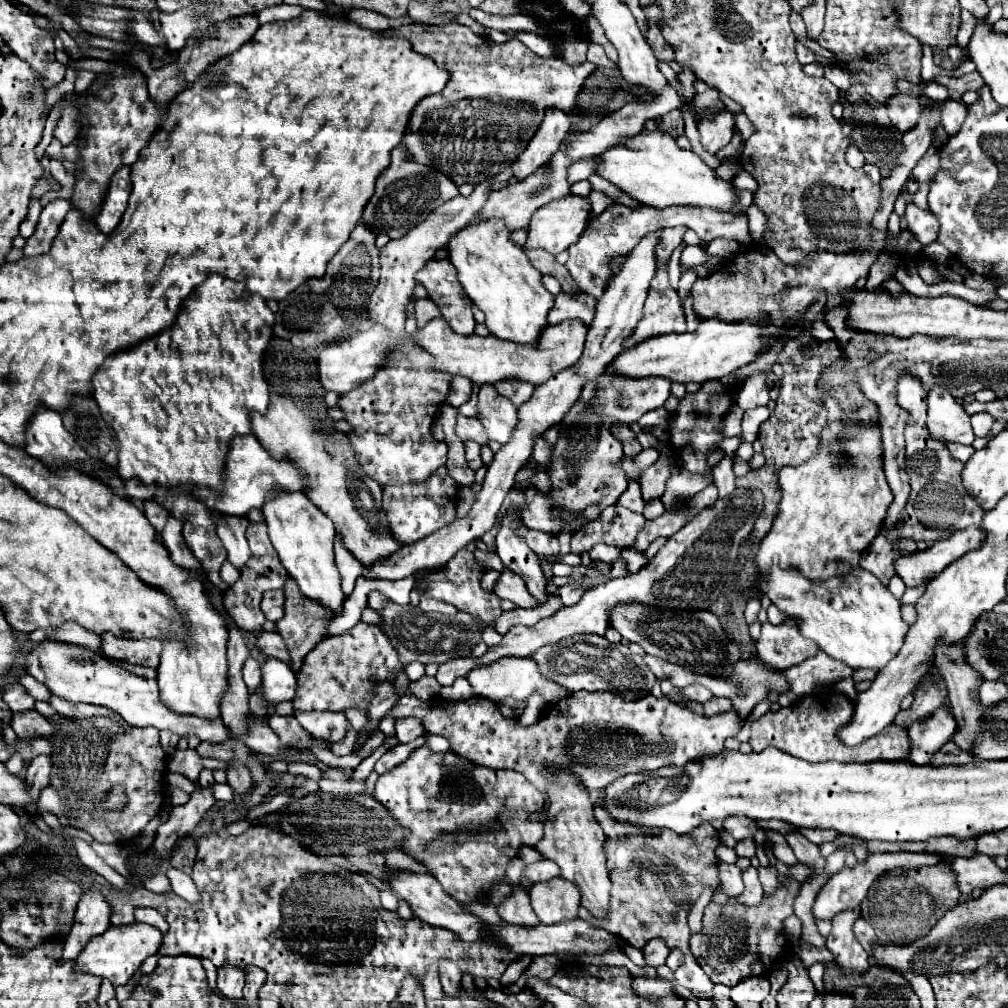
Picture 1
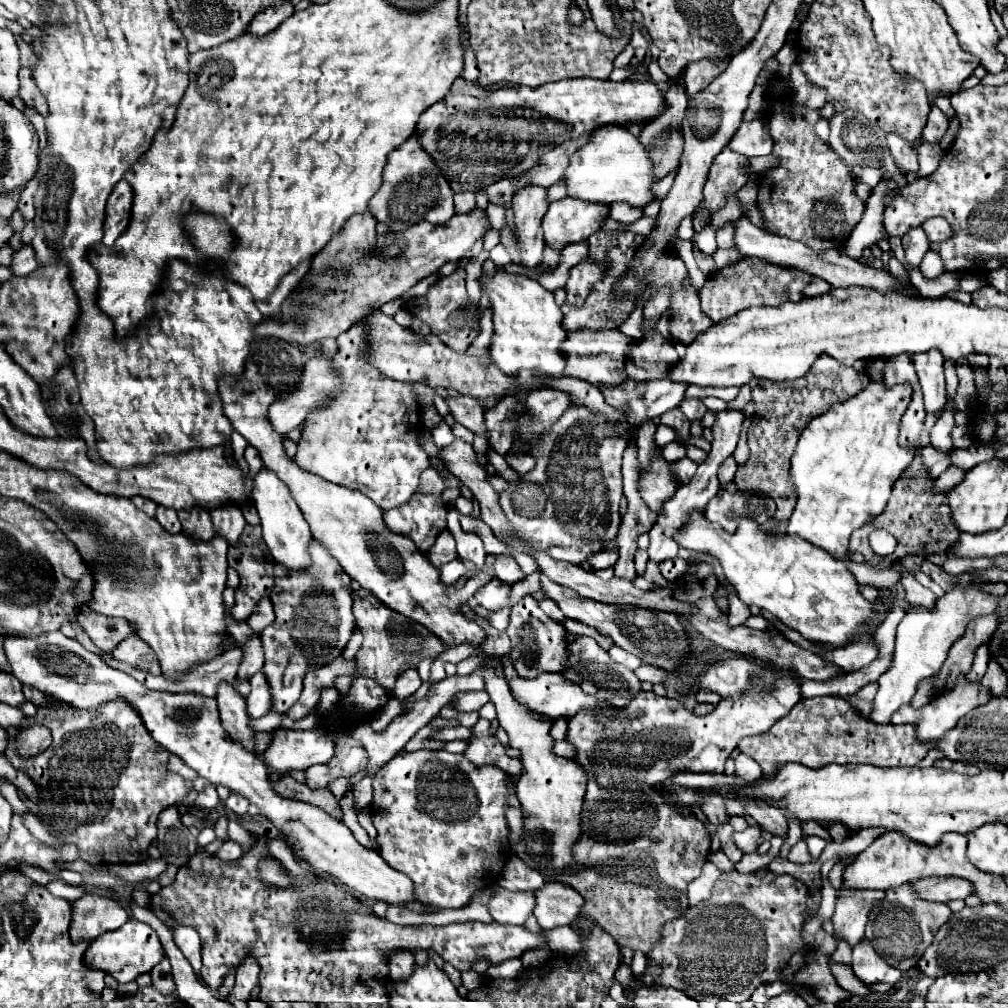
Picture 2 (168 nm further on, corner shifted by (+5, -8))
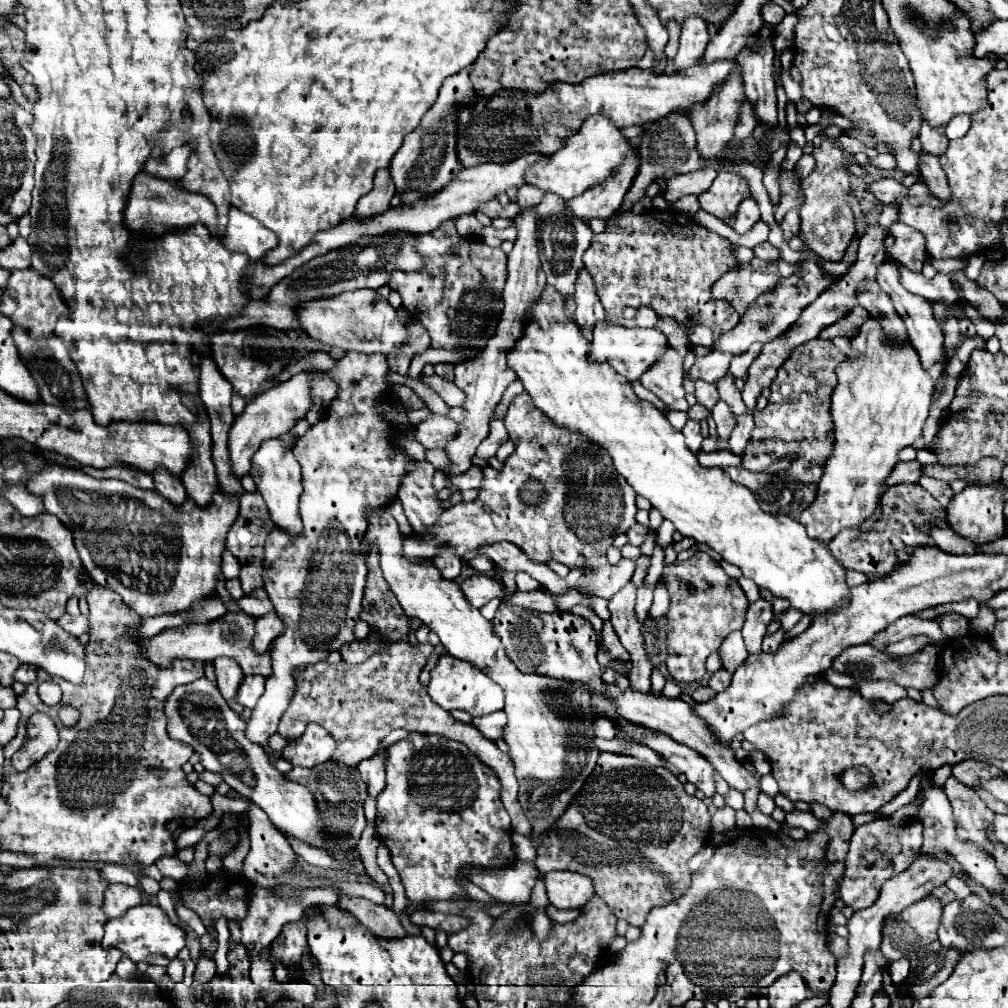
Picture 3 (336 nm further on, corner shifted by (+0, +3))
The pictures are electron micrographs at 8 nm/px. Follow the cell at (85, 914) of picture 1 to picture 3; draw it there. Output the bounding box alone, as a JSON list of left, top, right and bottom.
[104,885,142,919]

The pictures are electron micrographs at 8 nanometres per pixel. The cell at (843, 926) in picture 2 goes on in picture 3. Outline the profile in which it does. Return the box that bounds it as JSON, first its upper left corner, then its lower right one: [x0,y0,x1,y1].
[840,799,922,911]

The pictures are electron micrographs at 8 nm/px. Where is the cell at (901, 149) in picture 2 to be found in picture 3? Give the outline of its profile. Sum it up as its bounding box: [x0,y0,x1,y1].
[920,153,950,199]

